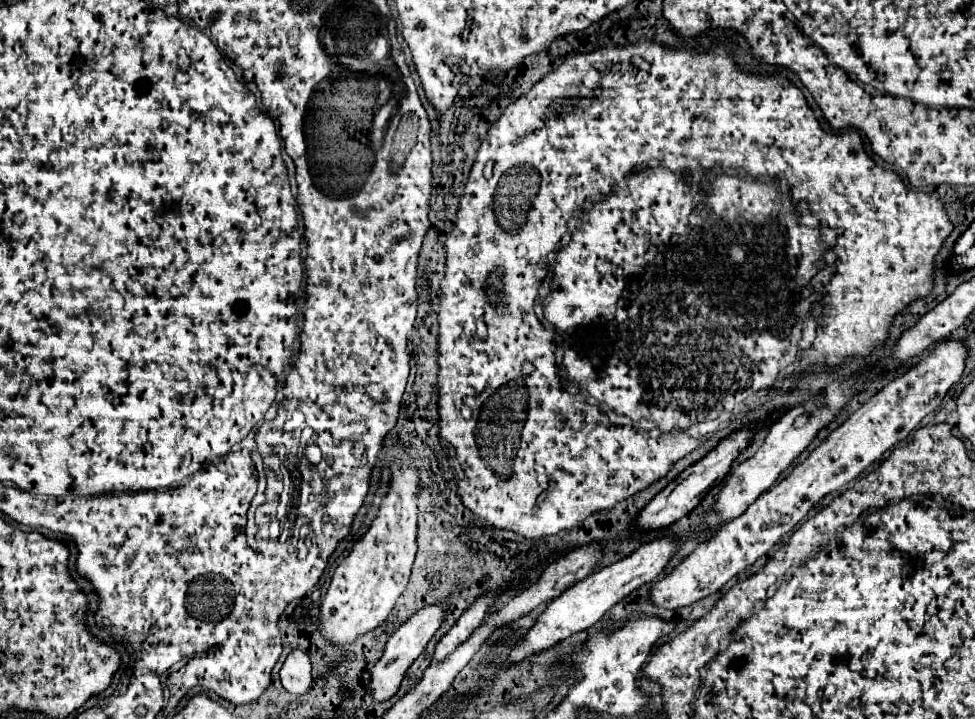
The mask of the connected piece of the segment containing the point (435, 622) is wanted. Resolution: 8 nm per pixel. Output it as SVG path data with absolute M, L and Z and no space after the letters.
M435 605L435 607L425 607L421 611L417 611L411 619L407 619L387 641L385 645L385 653L383 657L371 667L371 681L369 681L369 689L371 689L371 697L379 703L389 701L401 687L401 681L407 673L407 669L413 665L413 661L423 653L423 649L427 647L427 643L431 641L433 633L439 629L441 619L445 615L445 607L443 605Z

